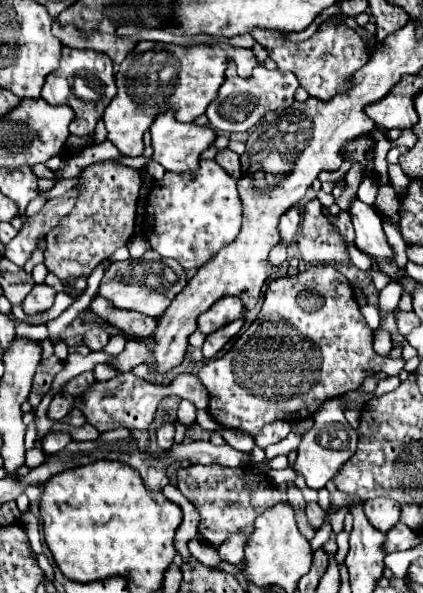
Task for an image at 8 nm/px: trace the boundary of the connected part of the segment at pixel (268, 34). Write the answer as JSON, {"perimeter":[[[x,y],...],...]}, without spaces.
{"perimeter":[[[327,19],[319,25],[313,37],[299,43],[283,39],[285,33],[281,31],[265,31],[261,27],[257,27],[257,31],[249,31],[249,35],[267,49],[269,57],[277,63],[277,69],[293,71],[301,87],[311,97],[319,97],[325,101],[337,95],[337,91],[345,91],[345,87],[351,87],[353,73],[367,61],[367,47],[363,45],[361,35],[355,29],[347,27],[343,21]]]}

